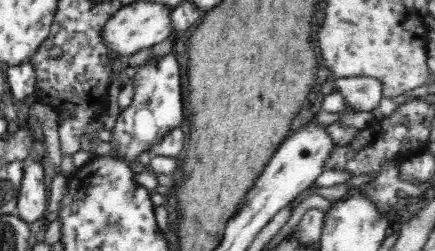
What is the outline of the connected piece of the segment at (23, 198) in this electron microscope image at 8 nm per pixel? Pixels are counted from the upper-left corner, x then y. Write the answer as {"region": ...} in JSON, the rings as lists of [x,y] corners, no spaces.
{"region":[[[33,161],[24,166],[23,186],[16,206],[17,217],[27,224],[39,223],[47,208],[47,188],[43,176],[43,165]]]}

